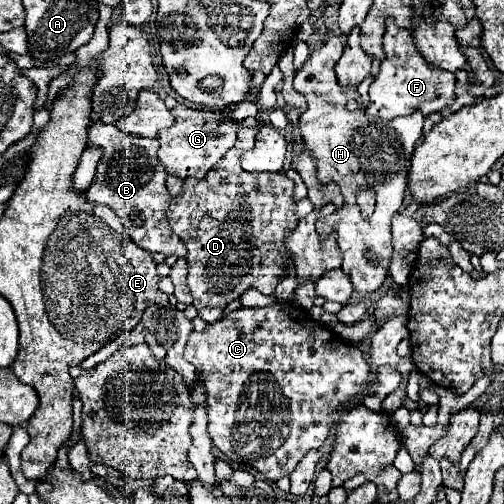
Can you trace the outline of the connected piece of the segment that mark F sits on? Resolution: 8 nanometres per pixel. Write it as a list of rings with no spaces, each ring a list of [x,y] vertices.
[[[386,20],[384,52],[386,58],[380,66],[380,74],[370,86],[370,106],[366,110],[368,116],[394,120],[416,110],[420,110],[424,116],[430,116],[434,112],[446,114],[448,106],[454,104],[456,80],[454,76],[450,76],[450,72],[438,72],[438,68],[430,68],[426,60],[422,60],[422,54],[416,50],[410,30],[400,28],[394,20]]]

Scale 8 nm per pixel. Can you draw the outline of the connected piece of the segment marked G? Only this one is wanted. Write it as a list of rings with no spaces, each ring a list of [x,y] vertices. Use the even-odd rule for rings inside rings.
[[[178,104],[172,110],[172,116],[176,122],[158,134],[158,142],[160,142],[158,160],[170,176],[176,176],[176,178],[192,176],[202,180],[206,172],[214,168],[214,164],[230,150],[230,146],[234,146],[238,122],[232,122],[228,118],[228,112],[220,114],[220,112],[208,112],[208,110],[192,110],[192,108],[186,108],[184,104]]]

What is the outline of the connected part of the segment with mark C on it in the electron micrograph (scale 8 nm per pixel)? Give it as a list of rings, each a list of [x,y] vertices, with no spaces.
[[[276,300],[274,304],[266,306],[266,308],[240,308],[230,312],[228,316],[224,316],[222,320],[218,320],[216,324],[210,324],[208,330],[202,332],[192,332],[184,350],[184,356],[190,364],[194,364],[198,368],[198,378],[204,380],[204,388],[206,388],[206,396],[208,396],[208,418],[210,418],[210,436],[216,444],[216,448],[232,462],[232,464],[246,464],[252,466],[254,470],[258,470],[266,480],[276,482],[282,476],[288,476],[296,464],[302,460],[302,456],[306,456],[310,450],[318,450],[324,440],[328,438],[334,422],[338,420],[338,416],[350,408],[354,404],[354,398],[362,396],[368,388],[370,388],[370,378],[372,372],[366,364],[366,360],[362,358],[362,352],[346,342],[346,340],[338,340],[338,336],[334,332],[326,332],[318,322],[314,322],[306,312],[302,312],[298,306],[294,306],[292,302],[282,302]]]

